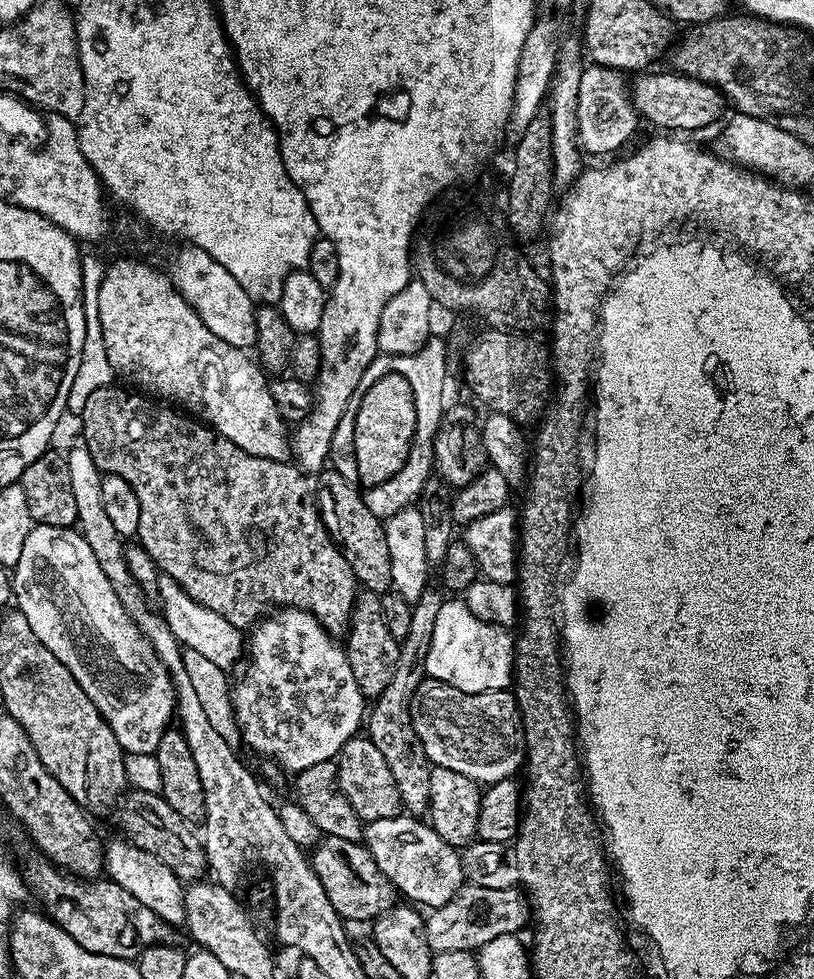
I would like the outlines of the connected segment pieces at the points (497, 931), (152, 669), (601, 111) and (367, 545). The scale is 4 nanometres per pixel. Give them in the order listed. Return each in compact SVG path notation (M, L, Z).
M465 884L442 907L431 909L425 919L427 944L433 953L446 950L466 950L476 952L488 942L503 934L516 934L530 920L530 901L519 887L504 890L482 888Z
M36 524L30 534L26 534L22 555L10 576L12 592L16 595L15 607L26 616L35 637L70 670L78 685L89 695L123 751L133 756L153 755L162 734L173 723L176 689L172 687L172 677L164 669L164 663L152 649L152 643L142 635L140 627L122 606L110 578L102 574L102 566L98 566L98 558L94 558L94 550L90 550L90 542L86 542L83 532L75 527Z
M590 64L582 74L578 90L578 134L585 153L608 154L622 147L635 132L640 117L633 106L625 75L616 68Z
M335 468L321 469L314 486L317 504L320 507L323 524L340 552L350 563L351 572L357 583L365 590L384 595L392 588L390 548L387 545L384 524L365 504L363 493L350 481L341 476Z

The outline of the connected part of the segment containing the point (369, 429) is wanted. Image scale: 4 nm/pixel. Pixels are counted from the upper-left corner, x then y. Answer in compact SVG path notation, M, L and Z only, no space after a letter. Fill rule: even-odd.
M387 371L372 380L352 416L350 428L350 456L356 450L360 466L359 485L369 488L399 475L416 447L416 432L419 432L420 411L416 405L416 392L404 372Z

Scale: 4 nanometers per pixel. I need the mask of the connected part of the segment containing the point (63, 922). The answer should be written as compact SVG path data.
M30 853L24 860L24 876L32 886L48 918L55 921L84 950L135 961L147 948L173 941L173 927L138 901L125 887L106 878L78 880L63 872L44 856Z

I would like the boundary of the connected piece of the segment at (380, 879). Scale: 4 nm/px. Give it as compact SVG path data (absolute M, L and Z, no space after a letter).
M324 836L320 842L321 844L310 852L310 863L314 874L322 882L322 890L326 890L326 898L330 898L330 902L341 920L372 922L382 913L397 907L398 891L395 885L378 868L363 843L333 836Z

